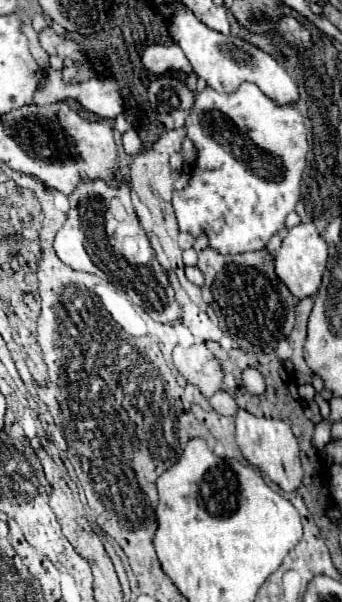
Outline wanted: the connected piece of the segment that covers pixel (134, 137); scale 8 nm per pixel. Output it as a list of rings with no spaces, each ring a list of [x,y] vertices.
[[[128,129],[124,135],[122,135],[122,145],[124,145],[124,151],[128,155],[136,155],[140,149],[142,149],[142,141],[136,133],[136,129]]]

